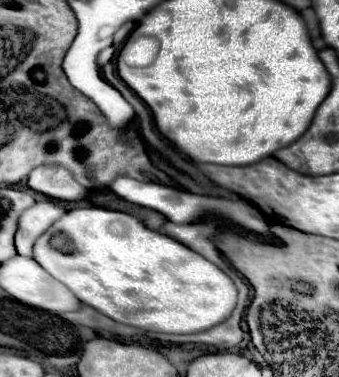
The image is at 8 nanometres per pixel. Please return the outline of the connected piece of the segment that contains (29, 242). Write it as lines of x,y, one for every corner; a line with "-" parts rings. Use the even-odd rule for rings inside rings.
42,200
24,210
18,220
16,250
20,256
32,256
34,242
64,214
64,204
56,200

